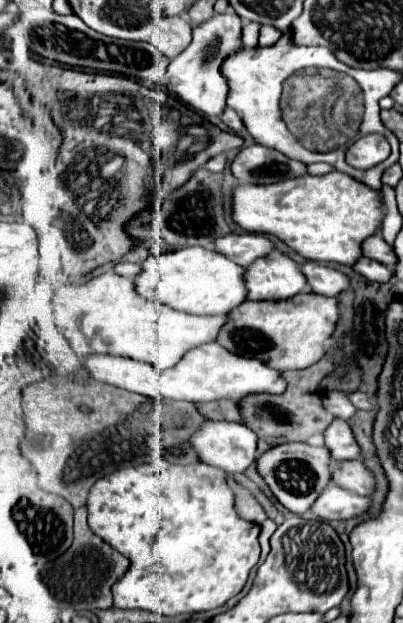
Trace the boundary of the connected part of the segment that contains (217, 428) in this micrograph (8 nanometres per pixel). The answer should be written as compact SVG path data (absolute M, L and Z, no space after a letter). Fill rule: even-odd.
M205 421L199 431L193 431L187 439L191 447L197 453L197 459L205 465L223 469L227 475L243 473L253 461L255 461L255 447L257 447L257 435L241 425L241 423L227 423L227 421Z

